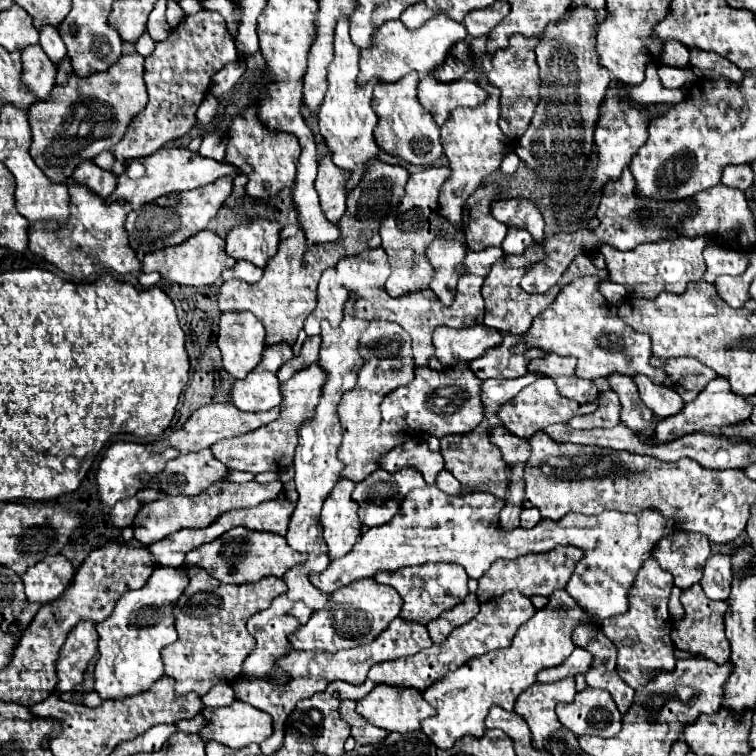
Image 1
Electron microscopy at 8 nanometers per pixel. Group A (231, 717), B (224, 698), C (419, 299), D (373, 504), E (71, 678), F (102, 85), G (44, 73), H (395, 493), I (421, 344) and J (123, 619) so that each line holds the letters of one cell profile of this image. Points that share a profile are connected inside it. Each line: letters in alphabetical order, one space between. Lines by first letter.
A
B
C I
D H
E
F
G
J

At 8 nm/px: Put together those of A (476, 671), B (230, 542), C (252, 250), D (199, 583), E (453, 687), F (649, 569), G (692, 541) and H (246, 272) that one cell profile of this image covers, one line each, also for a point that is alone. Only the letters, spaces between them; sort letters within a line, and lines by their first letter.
A E
B
C
D
F
G
H

